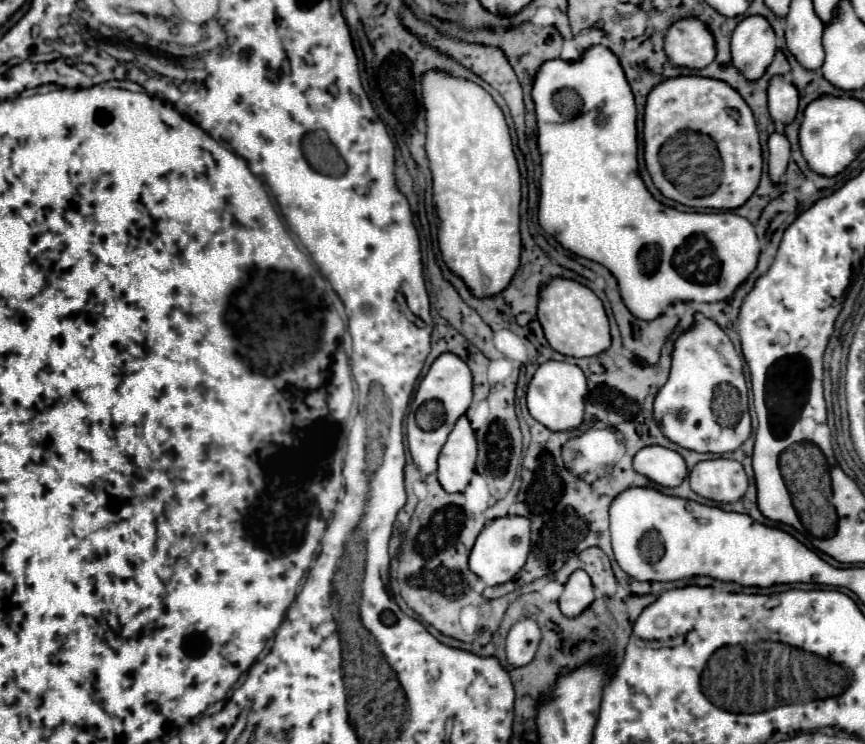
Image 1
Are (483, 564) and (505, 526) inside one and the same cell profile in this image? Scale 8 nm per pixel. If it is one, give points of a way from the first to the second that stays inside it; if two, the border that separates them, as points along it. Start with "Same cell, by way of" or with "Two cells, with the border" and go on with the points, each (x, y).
Same cell, by way of (496, 547)

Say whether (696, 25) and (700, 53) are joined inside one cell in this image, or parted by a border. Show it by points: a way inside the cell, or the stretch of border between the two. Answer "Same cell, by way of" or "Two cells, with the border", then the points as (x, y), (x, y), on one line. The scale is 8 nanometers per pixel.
Same cell, by way of (699, 39)

